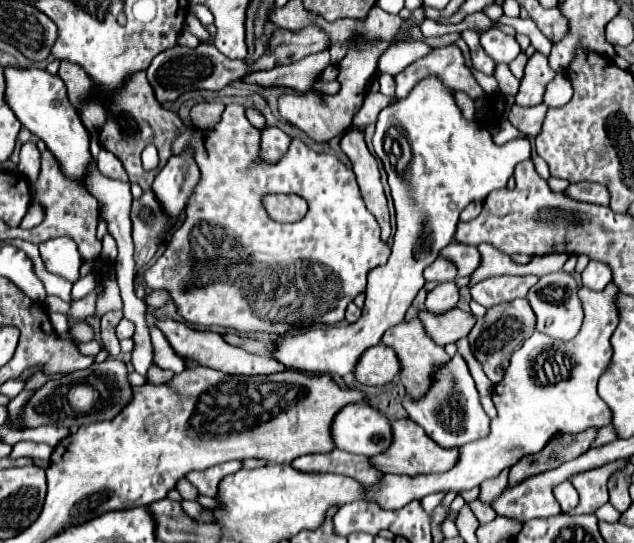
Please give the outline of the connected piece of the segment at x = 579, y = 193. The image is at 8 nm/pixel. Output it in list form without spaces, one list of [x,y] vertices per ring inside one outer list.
[[[597,182],[569,184],[565,194],[569,194],[571,198],[575,198],[579,202],[591,202],[591,204],[603,204],[603,206],[609,204],[609,190],[603,184],[597,184]]]

